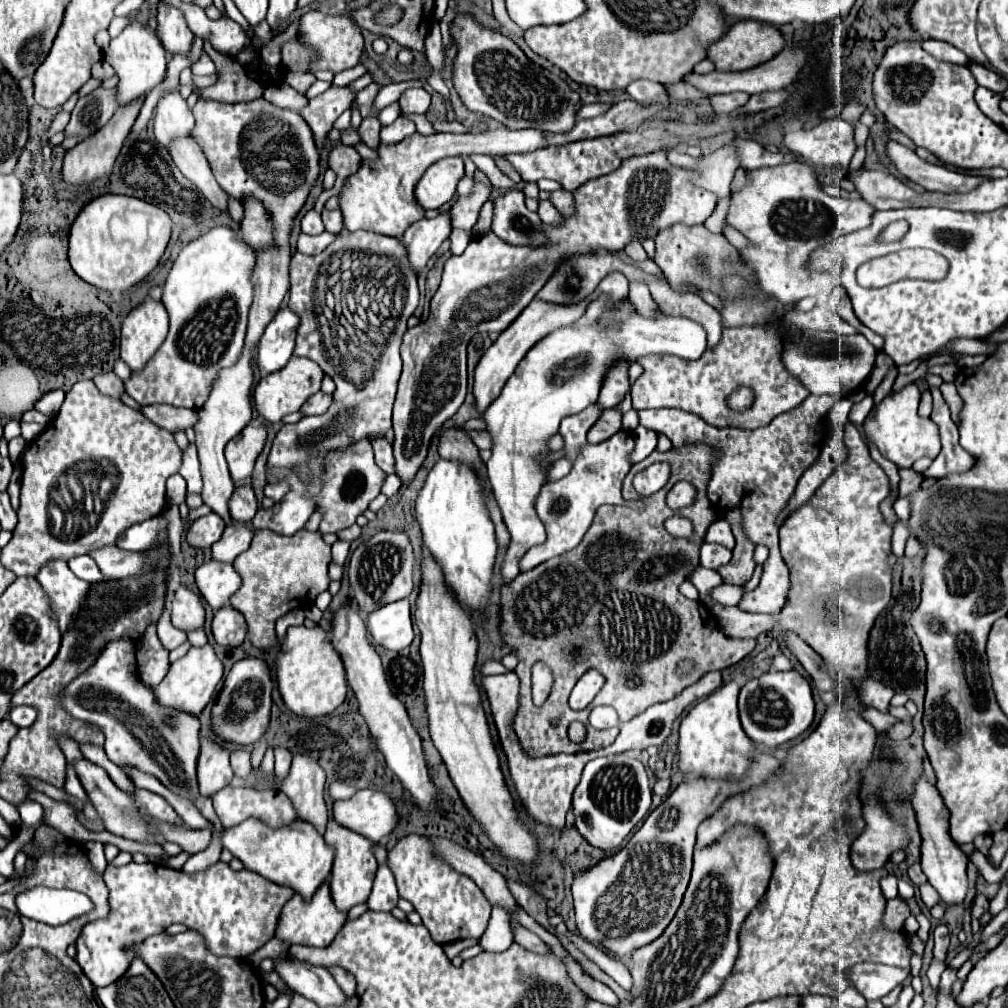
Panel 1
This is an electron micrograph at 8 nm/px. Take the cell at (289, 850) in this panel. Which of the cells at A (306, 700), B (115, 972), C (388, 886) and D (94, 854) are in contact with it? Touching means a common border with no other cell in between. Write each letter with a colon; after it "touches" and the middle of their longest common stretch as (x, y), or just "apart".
A: apart
B: touches (269, 881)
C: apart
D: apart

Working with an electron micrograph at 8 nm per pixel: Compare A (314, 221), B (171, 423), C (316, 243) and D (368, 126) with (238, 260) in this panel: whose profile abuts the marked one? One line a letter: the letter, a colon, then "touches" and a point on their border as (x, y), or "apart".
A: apart
B: touches (169, 405)
C: apart
D: apart

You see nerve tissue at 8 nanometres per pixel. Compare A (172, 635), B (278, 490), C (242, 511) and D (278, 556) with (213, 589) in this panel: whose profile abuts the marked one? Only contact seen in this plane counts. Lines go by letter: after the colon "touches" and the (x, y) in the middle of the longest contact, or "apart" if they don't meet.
A: apart
B: apart
C: apart
D: touches (240, 582)

